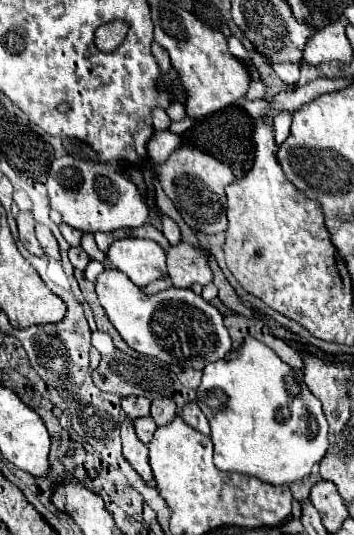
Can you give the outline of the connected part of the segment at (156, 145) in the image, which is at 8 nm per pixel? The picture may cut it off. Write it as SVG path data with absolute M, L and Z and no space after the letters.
M154 131L152 139L148 141L148 159L154 161L156 165L162 165L168 155L180 147L182 143L182 137L180 135L174 135L170 131Z

